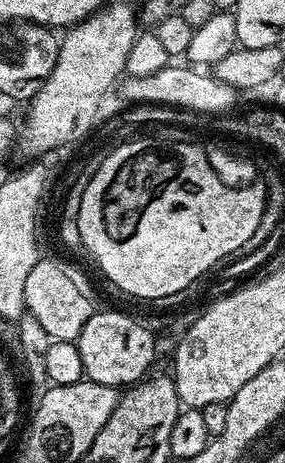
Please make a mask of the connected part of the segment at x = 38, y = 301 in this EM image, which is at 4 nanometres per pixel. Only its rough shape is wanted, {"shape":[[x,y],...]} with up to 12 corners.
{"shape":[[39,257],[25,309],[55,342],[74,342],[96,312],[70,262]]}

